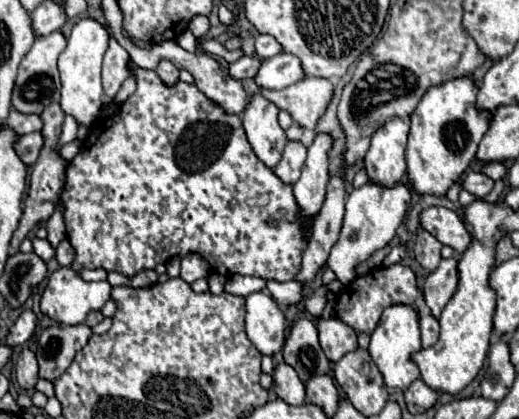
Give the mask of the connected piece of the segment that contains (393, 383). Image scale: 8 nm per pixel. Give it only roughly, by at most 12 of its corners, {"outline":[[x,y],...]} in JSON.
{"outline":[[386,307],[368,353],[386,387],[404,391],[420,377],[414,307]]}

